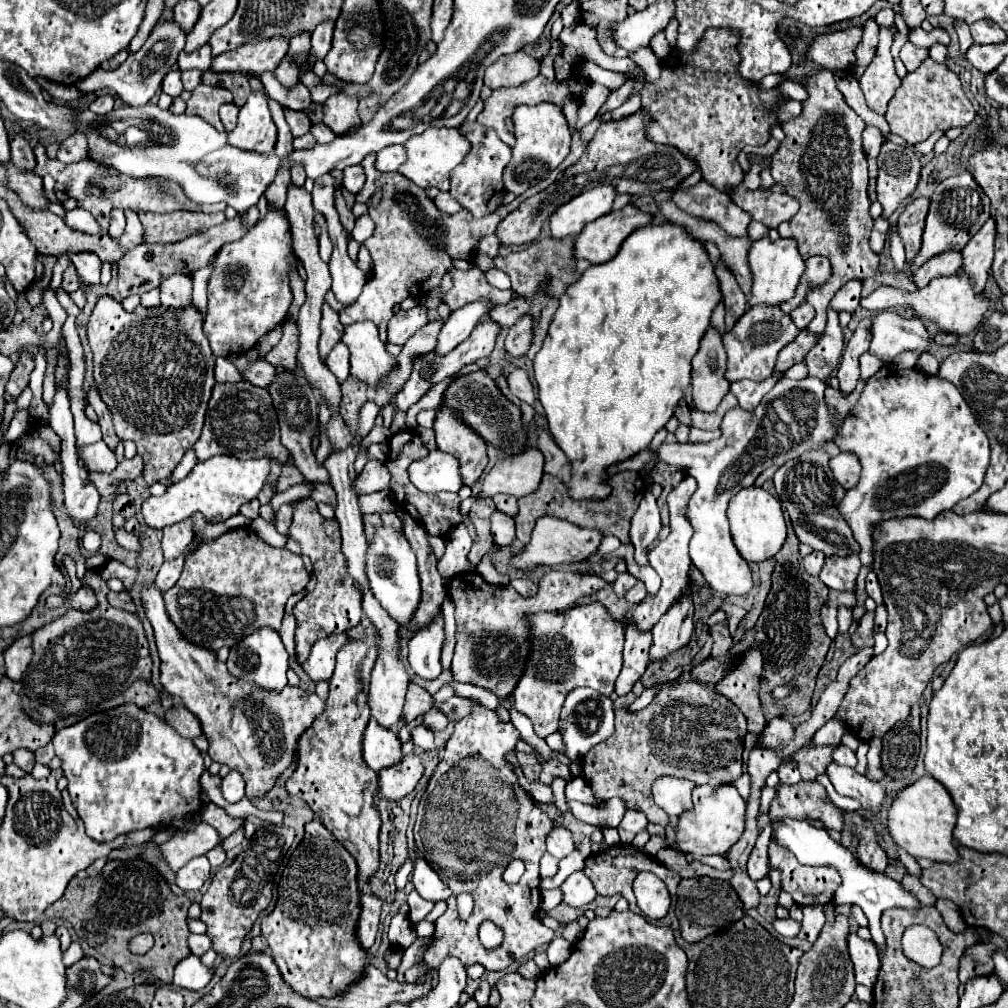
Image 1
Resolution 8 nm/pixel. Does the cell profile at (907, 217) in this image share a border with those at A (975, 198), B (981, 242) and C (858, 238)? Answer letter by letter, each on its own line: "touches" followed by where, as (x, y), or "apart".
A: touches (922, 231)
B: apart
C: apart

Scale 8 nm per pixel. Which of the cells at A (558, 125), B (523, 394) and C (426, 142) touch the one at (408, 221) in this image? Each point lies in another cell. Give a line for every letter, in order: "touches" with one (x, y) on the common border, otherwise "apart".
A: touches (551, 171)
B: apart
C: touches (410, 180)

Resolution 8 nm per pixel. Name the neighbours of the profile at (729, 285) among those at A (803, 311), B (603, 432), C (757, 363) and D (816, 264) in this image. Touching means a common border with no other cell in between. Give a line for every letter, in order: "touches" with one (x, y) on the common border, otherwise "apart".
A: apart
B: touches (719, 282)
C: touches (738, 320)
D: apart

